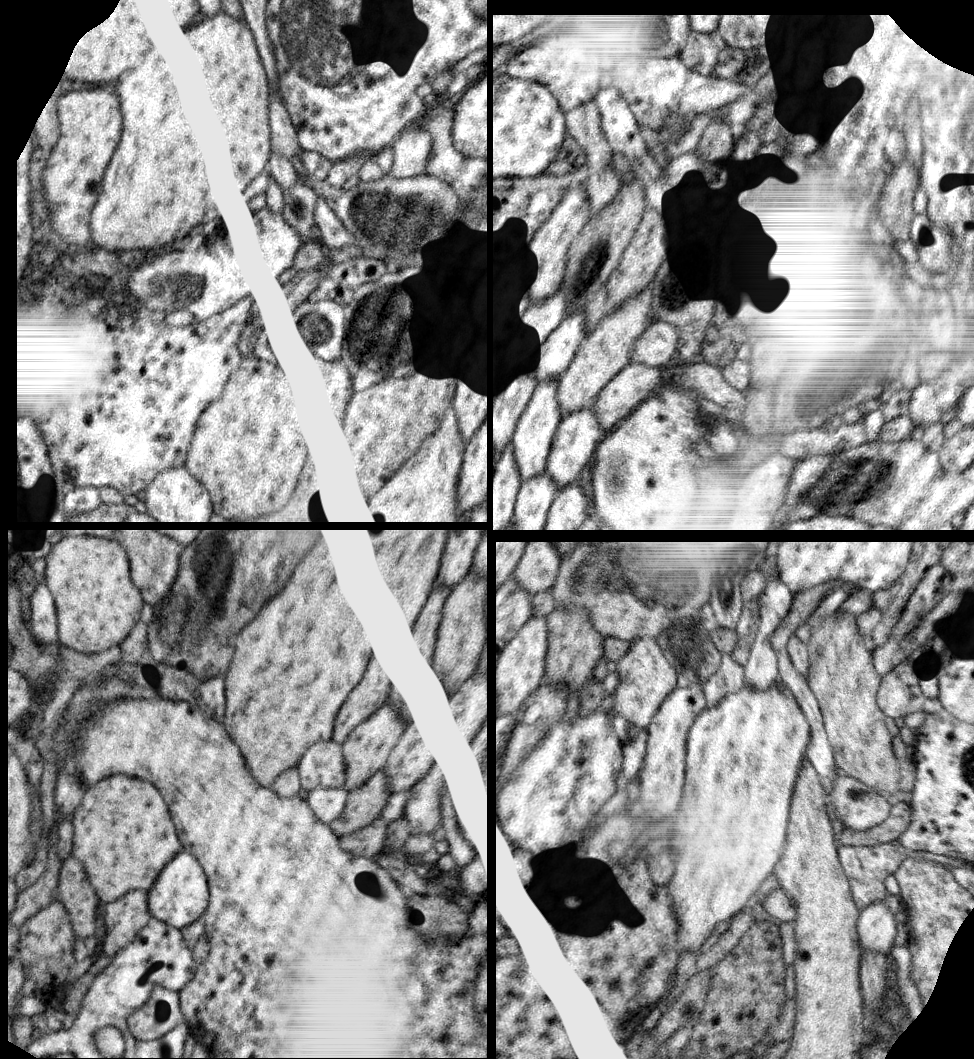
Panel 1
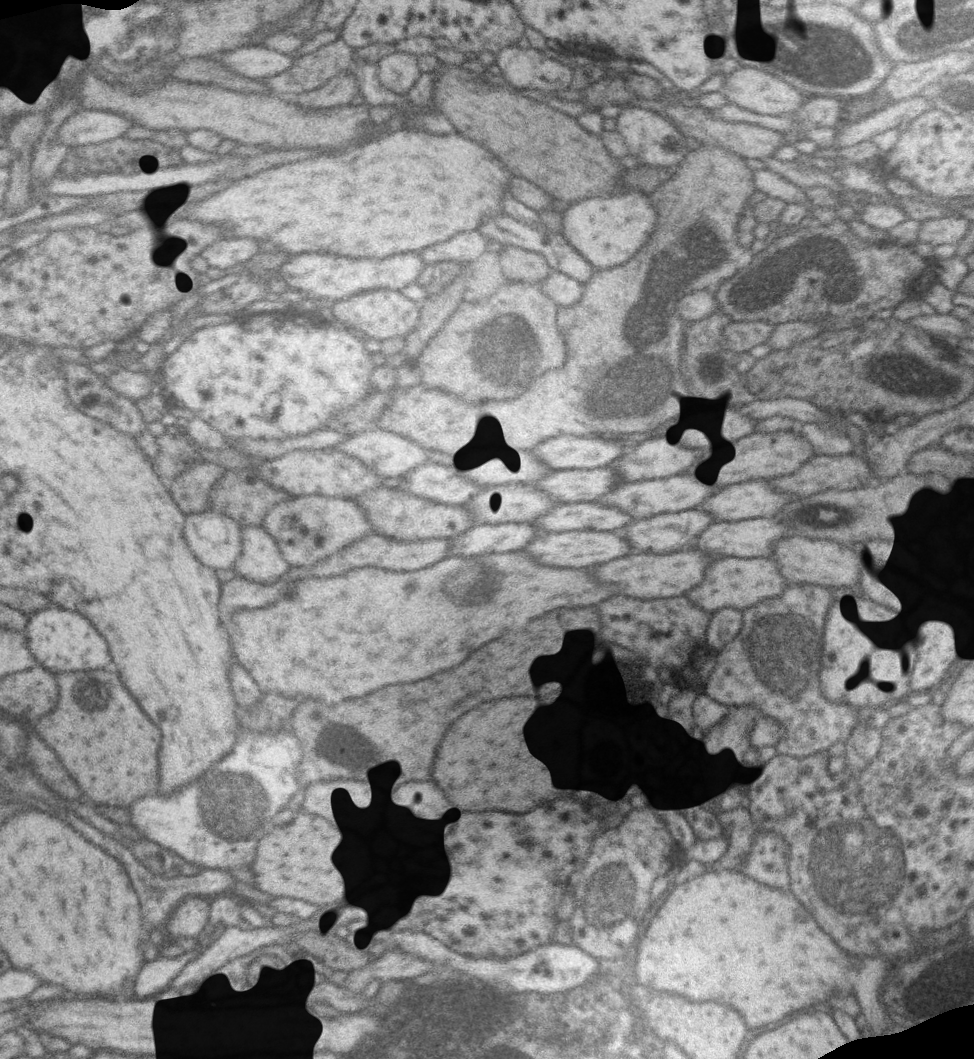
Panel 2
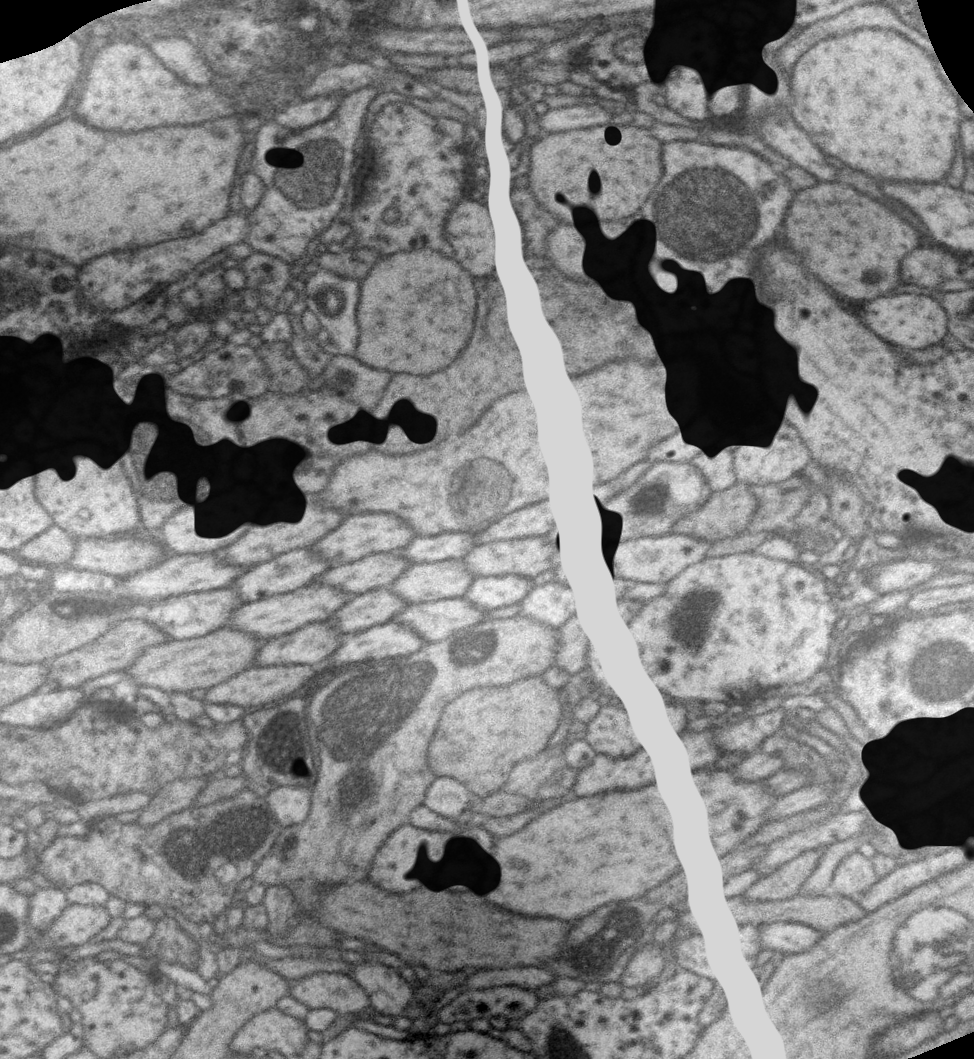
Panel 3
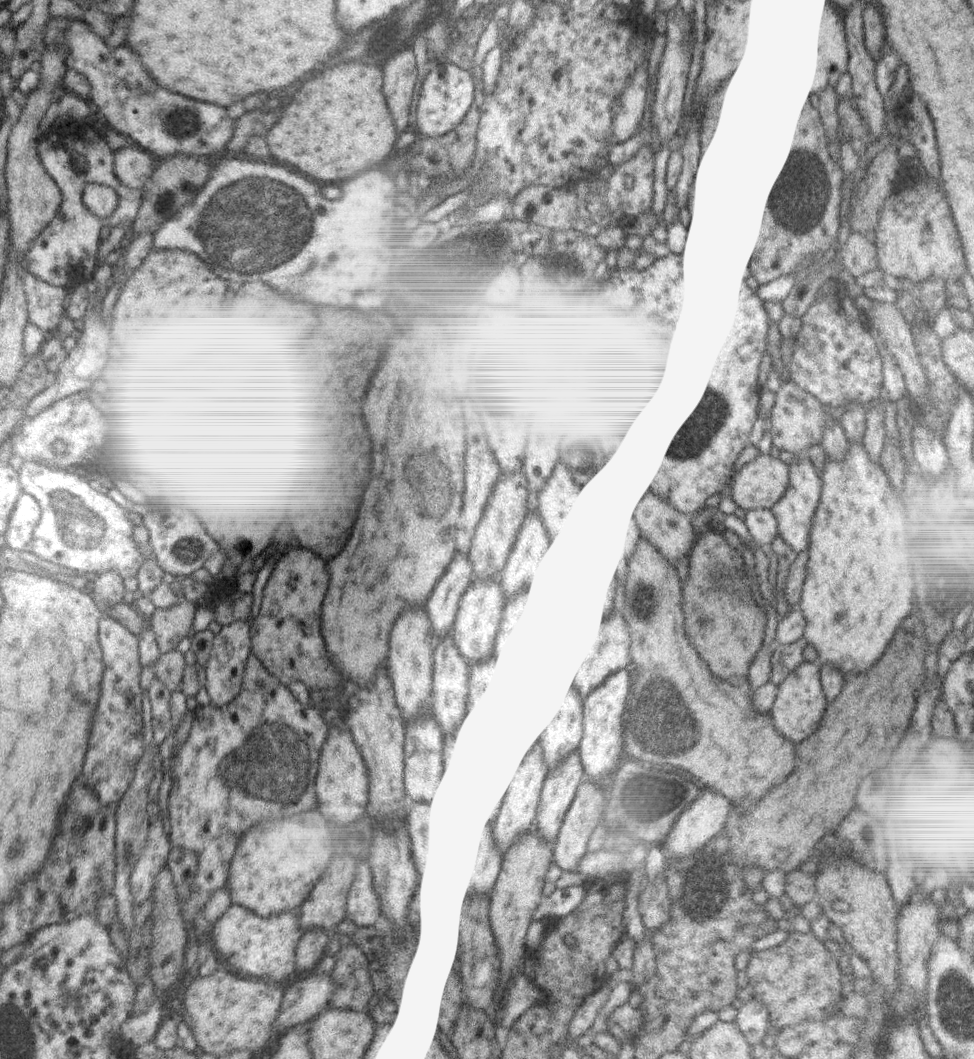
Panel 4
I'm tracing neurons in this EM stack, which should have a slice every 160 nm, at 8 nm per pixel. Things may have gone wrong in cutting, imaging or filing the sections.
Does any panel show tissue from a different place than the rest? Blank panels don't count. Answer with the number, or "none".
none

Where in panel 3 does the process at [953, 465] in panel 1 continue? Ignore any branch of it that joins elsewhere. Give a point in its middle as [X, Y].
[338, 993]

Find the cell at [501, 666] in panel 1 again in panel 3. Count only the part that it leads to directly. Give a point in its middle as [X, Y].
[552, 604]

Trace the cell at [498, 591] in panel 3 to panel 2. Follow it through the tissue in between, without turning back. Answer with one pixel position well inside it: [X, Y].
[438, 482]

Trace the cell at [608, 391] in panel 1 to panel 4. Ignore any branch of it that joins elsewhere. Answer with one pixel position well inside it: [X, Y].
[583, 818]

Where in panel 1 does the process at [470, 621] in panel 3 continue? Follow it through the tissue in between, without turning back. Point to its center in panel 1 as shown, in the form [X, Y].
[538, 571]

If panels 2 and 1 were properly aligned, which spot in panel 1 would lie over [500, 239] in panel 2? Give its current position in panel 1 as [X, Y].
[753, 636]

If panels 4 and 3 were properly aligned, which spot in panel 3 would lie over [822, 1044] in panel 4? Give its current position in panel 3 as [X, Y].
[120, 998]

